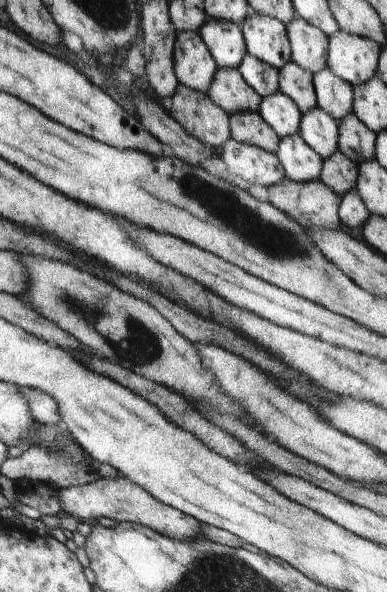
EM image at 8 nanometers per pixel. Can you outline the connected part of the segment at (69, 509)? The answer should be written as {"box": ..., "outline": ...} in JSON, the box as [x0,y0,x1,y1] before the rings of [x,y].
{"box":[55,477,202,541],"outline":[[[127,477],[115,479],[100,478],[88,485],[55,490],[62,504],[62,513],[71,515],[81,522],[97,522],[99,518],[111,518],[115,522],[139,523],[170,539],[191,541],[201,538],[202,523],[194,516],[185,514],[172,506],[163,504],[152,497],[149,492],[138,484],[132,483]]]}

